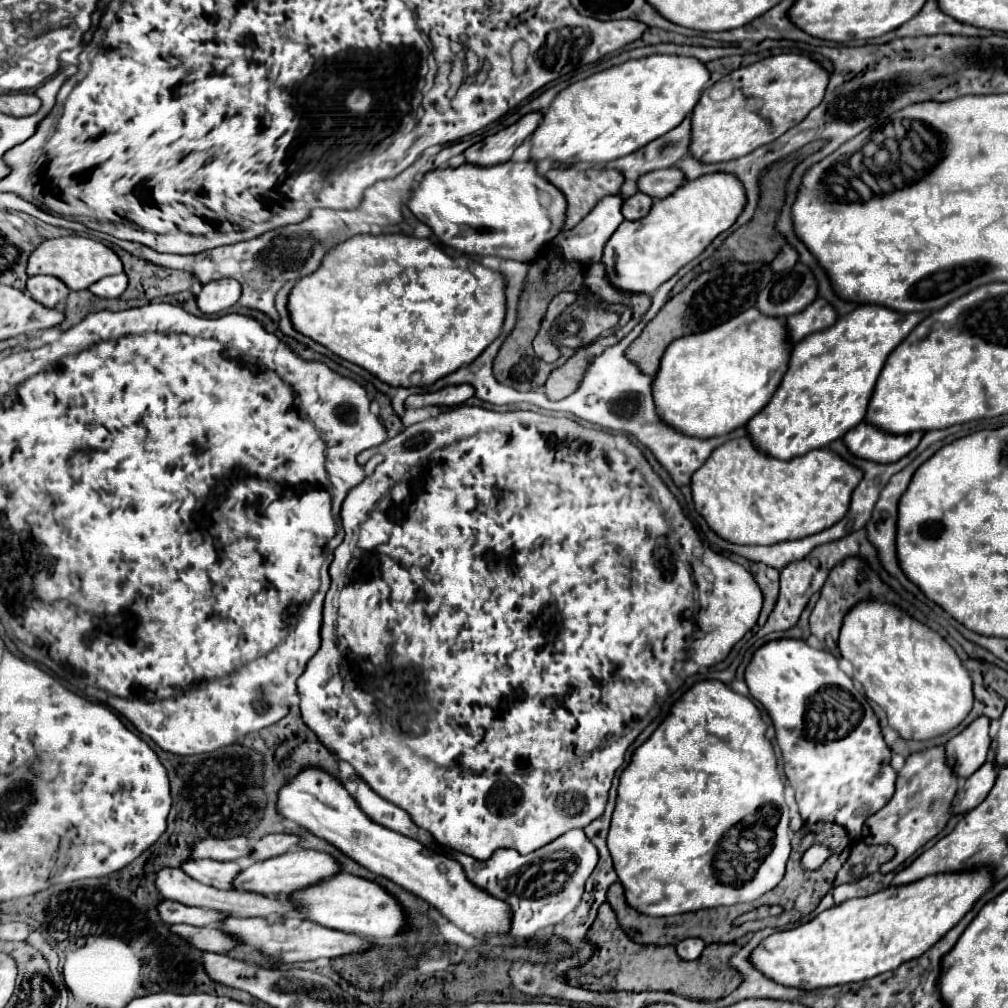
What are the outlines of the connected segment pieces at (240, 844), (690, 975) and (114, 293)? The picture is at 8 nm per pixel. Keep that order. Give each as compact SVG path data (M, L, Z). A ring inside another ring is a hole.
M245 836L235 838L205 838L191 846L191 858L213 858L213 860L235 860L249 856L251 844Z
M603 902L599 908L599 914L593 922L593 926L587 932L589 944L595 946L593 956L577 966L565 972L565 980L571 986L587 988L587 990L631 990L631 992L645 992L645 990L659 990L659 992L673 992L687 1000L721 1000L729 996L741 982L739 974L727 968L729 958L745 944L749 942L751 934L745 934L743 938L719 944L713 942L713 950L709 950L709 944L703 950L703 970L699 970L699 960L687 962L681 960L675 952L675 946L641 946L633 944L623 930L617 924L615 912L609 906L609 902Z
M117 274L109 278L101 278L101 282L95 282L89 286L89 292L93 292L99 298L119 298L127 288L127 276Z

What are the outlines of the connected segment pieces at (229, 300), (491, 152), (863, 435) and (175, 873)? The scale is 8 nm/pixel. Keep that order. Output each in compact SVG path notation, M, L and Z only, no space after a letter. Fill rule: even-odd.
M221 278L203 286L197 296L197 306L203 314L219 314L231 308L241 298L241 284L237 280Z
M531 112L527 116L523 116L519 122L515 122L509 128L503 128L501 132L487 136L485 140L473 144L471 148L467 148L463 152L465 160L469 164L475 166L493 166L493 164L501 164L507 162L509 156L513 154L513 150L527 138L533 134L533 130L537 128L539 120L541 120L541 112Z
M861 422L853 430L849 430L849 434L845 434L843 442L847 444L851 454L877 464L885 464L897 462L903 456L907 456L919 444L921 436L923 432L891 436L887 432L869 426L867 422Z
M161 868L155 876L155 886L161 894L161 898L167 898L167 900L177 900L181 904L187 904L187 906L201 906L201 908L211 908L211 910L217 910L217 912L223 912L223 914L229 914L229 916L271 916L271 914L295 914L293 906L289 902L281 902L277 898L267 898L267 896L261 896L261 894L255 894L255 892L241 892L241 890L219 890L219 888L213 888L213 886L207 886L207 884L201 884L193 878L189 878L181 868Z

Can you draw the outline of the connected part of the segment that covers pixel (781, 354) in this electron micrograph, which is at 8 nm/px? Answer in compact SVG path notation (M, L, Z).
M749 308L717 330L673 340L651 382L655 412L669 428L693 436L715 438L745 426L765 408L787 370L791 346L785 342L785 326L777 318L761 318Z

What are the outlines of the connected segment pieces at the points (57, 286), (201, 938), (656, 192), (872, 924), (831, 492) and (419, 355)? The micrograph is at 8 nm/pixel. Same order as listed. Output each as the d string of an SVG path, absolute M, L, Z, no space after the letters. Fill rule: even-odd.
M33 276L27 280L27 290L31 298L41 302L45 308L55 308L69 296L69 288L55 276Z
M173 924L171 932L175 936L179 936L181 940L185 940L187 944L191 944L197 950L207 950L207 952L227 952L233 946L237 946L237 942L233 942L233 938L229 938L227 934L221 934L221 930L213 928L213 926L187 926L187 924Z
M665 168L665 170L653 170L649 174L639 176L637 188L639 192L657 200L675 192L683 182L685 180L681 178L681 172L677 168Z
M943 874L929 876L917 884L909 884L909 888L885 888L877 894L847 900L839 906L833 906L813 920L791 928L781 930L767 936L749 956L749 962L761 970L765 978L773 978L775 984L799 988L799 990L817 990L829 988L837 984L851 984L869 980L881 972L895 970L901 962L917 958L921 952L927 952L939 938L947 934L969 910L971 906L989 890L989 878L985 874Z
M743 436L713 450L707 462L691 476L691 494L695 510L719 538L739 546L771 546L783 540L801 540L837 524L845 516L851 492L857 488L861 478L861 470L849 466L831 450L813 450L813 454L797 458L797 462L773 462L773 458L757 454L757 448L747 436Z
M357 234L357 236L337 244L335 248L331 248L329 254L325 254L321 266L313 274L303 276L293 286L293 290L289 294L287 310L289 310L291 324L293 324L293 328L299 334L309 336L311 340L315 340L321 346L329 348L339 358L365 368L367 372L371 372L373 376L377 376L381 382L385 382L389 386L403 386L403 388L419 386L419 388L423 388L423 386L435 384L437 380L453 374L461 366L471 364L497 338L497 334L501 332L503 318L505 318L505 294L503 294L503 288L505 288L505 282L501 282L501 276L497 274L497 270L483 268L479 262L475 262L469 256L461 256L461 258L453 260L439 246L435 246L427 238L415 238L415 236L405 236L405 234L379 234L379 236ZM413 374L419 374L419 382L413 382L413 378L411 378Z

